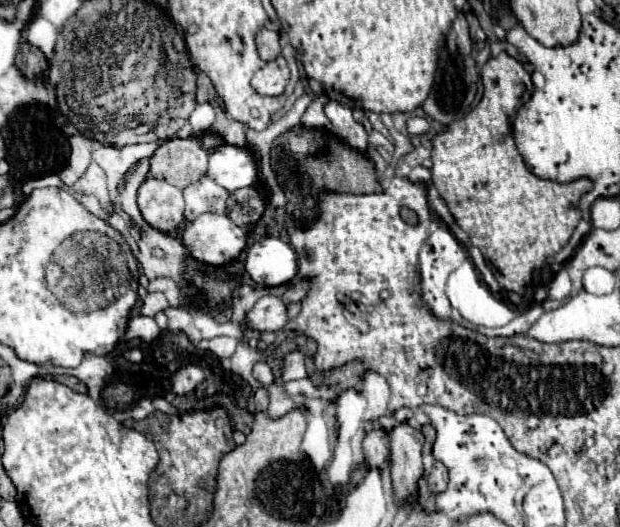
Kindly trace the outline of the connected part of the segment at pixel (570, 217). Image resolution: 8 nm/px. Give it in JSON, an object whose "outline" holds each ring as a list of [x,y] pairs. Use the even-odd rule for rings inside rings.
{"outline":[[[506,52],[490,58],[482,68],[482,84],[484,93],[478,106],[470,110],[470,114],[466,114],[462,120],[452,122],[444,132],[434,136],[432,182],[438,188],[440,196],[446,200],[458,226],[470,236],[472,246],[480,248],[484,258],[498,270],[496,278],[500,286],[504,290],[523,295],[526,286],[532,283],[532,272],[542,269],[548,256],[558,254],[560,248],[570,240],[574,228],[582,218],[578,200],[582,194],[592,190],[592,180],[578,178],[567,184],[560,184],[554,180],[538,178],[526,168],[512,138],[512,116],[516,116],[522,98],[532,96],[534,84],[530,80],[530,74],[518,60],[514,60]]]}

